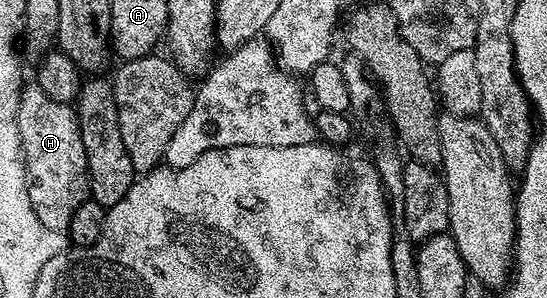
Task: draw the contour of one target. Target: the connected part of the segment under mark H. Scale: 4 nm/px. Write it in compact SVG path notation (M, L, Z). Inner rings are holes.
M30 85L20 89L17 108L17 128L21 132L21 148L27 169L29 204L33 204L35 221L40 222L45 230L66 231L69 220L73 220L73 212L77 212L77 208L81 208L81 204L89 198L85 144L81 144L81 128L74 109L68 103L49 100L39 85Z

